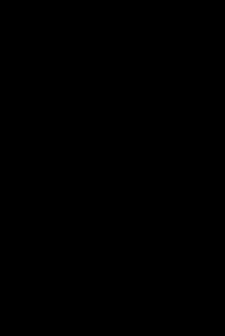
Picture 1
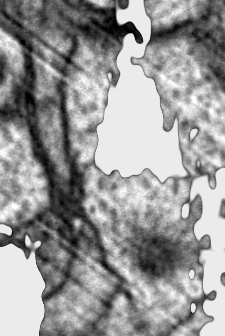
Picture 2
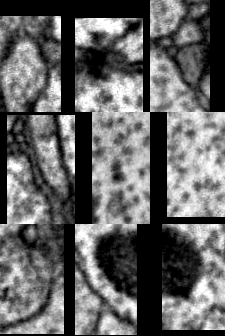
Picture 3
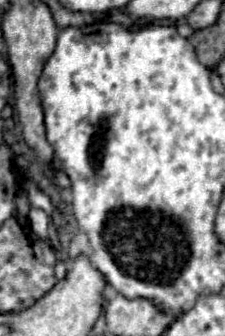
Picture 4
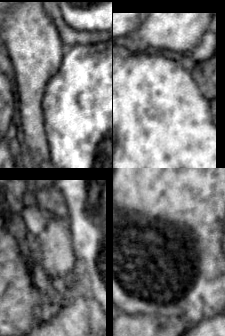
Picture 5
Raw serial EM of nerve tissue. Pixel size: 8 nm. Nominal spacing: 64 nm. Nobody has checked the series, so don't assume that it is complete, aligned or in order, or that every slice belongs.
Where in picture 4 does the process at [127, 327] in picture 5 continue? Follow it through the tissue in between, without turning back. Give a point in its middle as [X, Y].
[135, 320]

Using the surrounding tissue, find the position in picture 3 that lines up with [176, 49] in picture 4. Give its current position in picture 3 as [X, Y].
[168, 68]

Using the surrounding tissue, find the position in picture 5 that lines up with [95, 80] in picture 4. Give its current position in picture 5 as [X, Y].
[100, 99]

